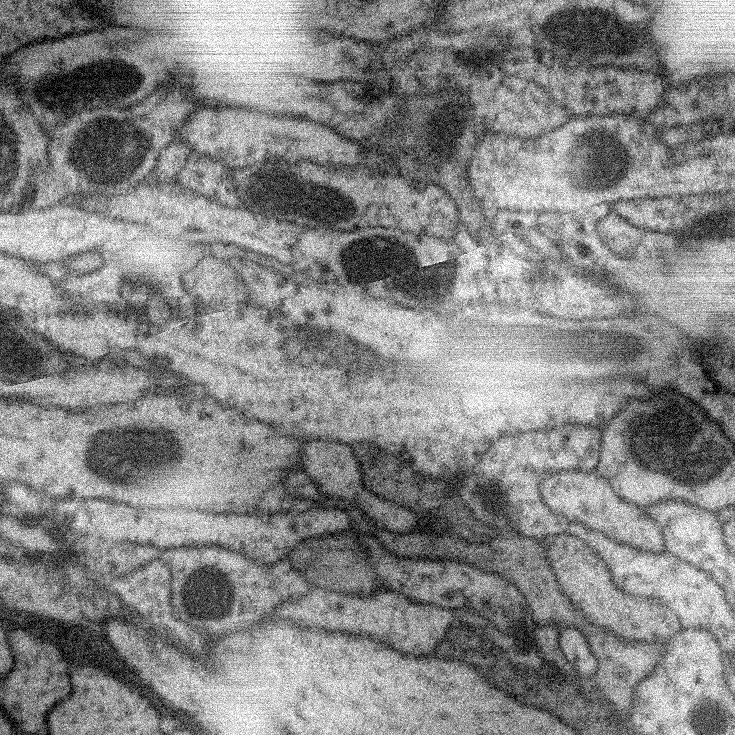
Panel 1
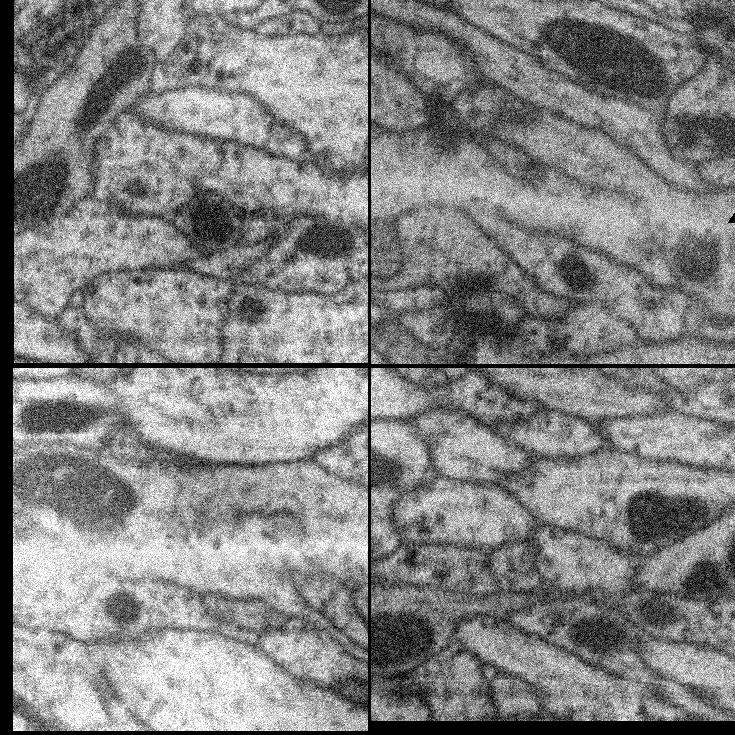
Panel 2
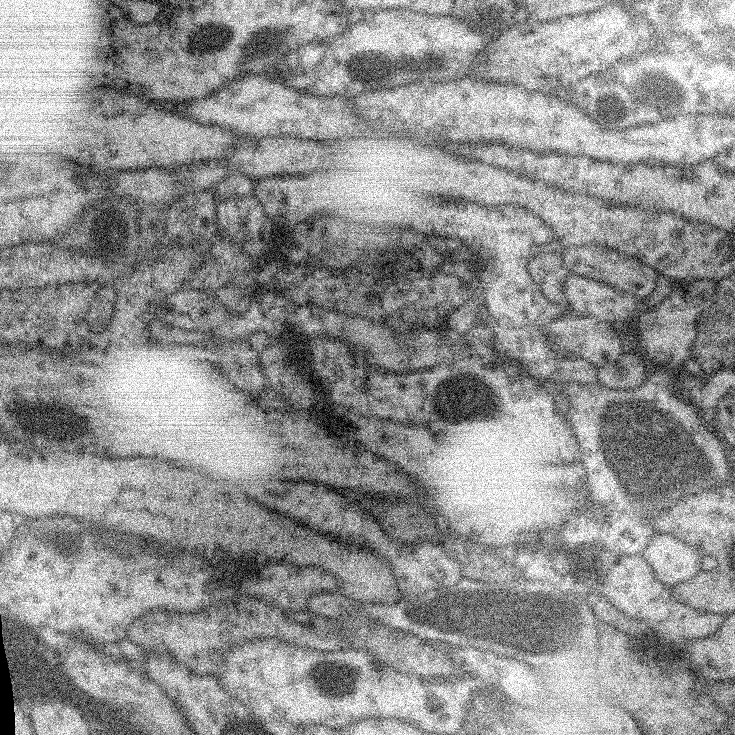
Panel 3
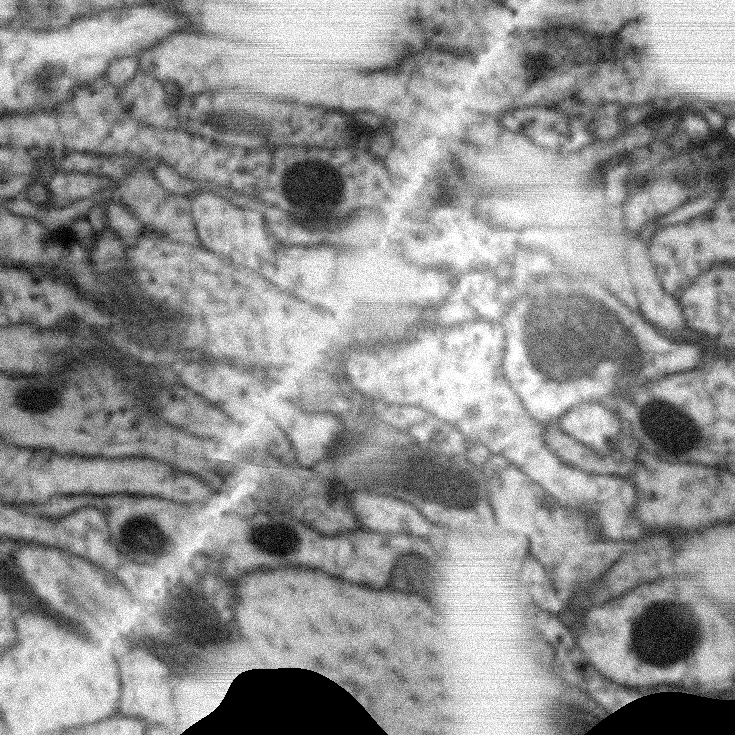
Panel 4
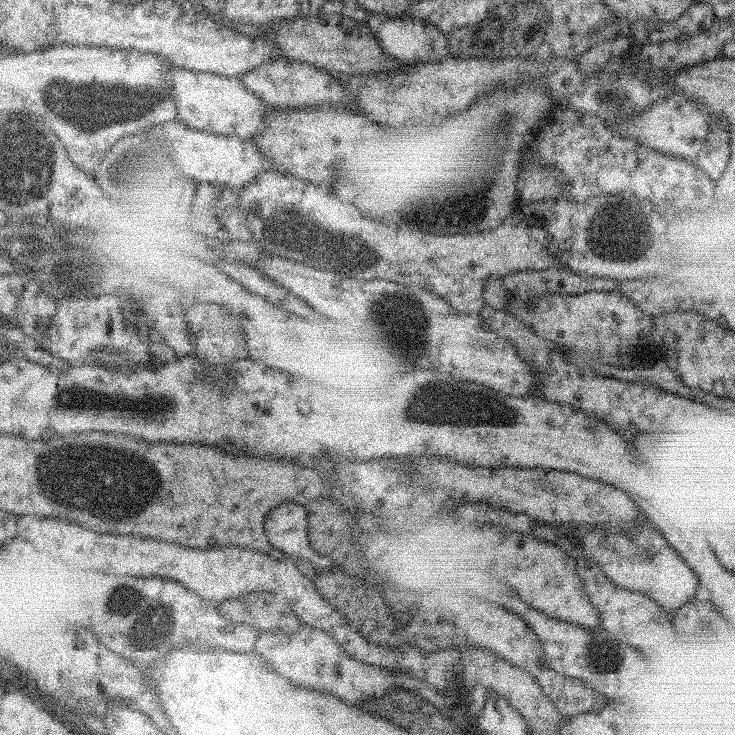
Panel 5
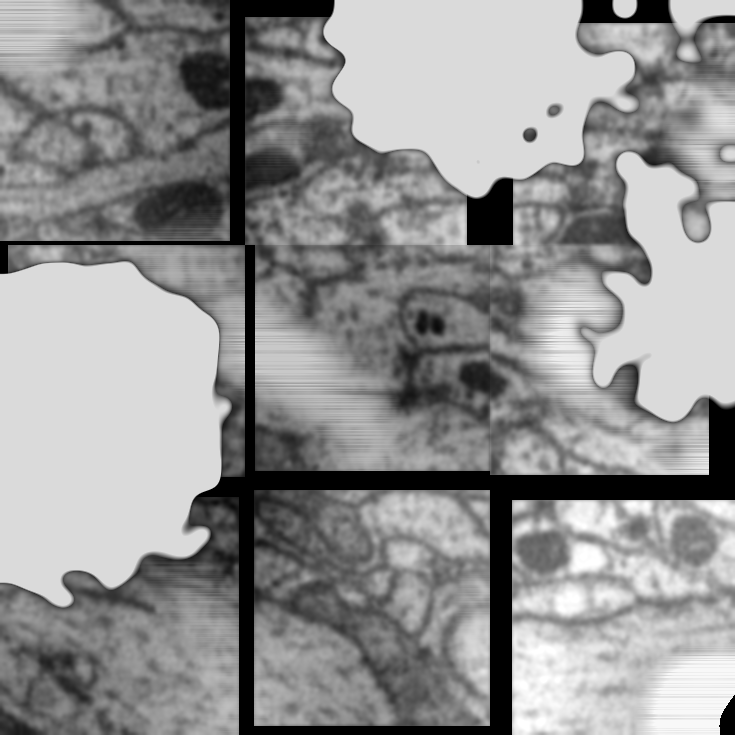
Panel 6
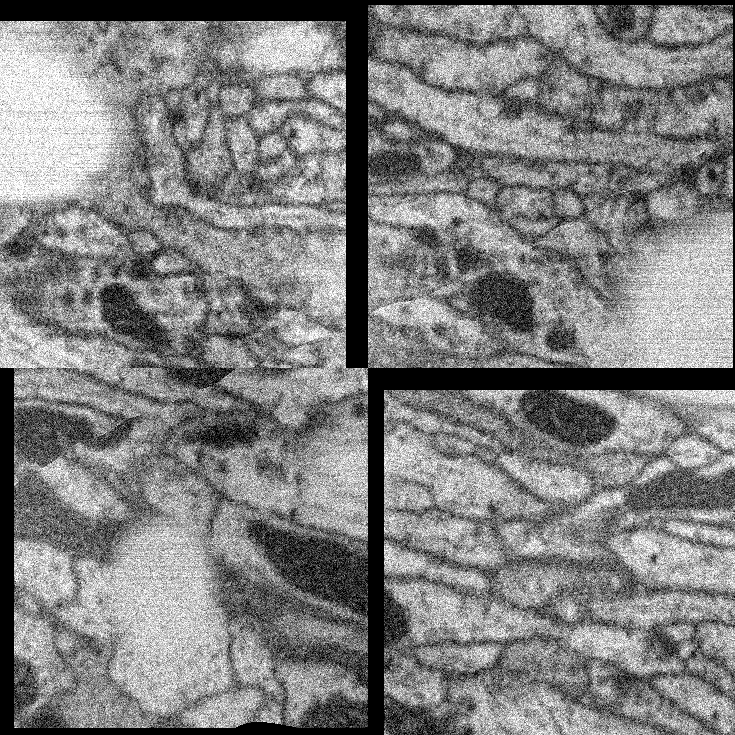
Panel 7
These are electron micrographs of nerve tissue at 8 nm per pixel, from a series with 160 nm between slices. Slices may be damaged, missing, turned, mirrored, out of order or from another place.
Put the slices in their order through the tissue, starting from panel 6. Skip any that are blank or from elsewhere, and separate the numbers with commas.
6, 2, 5, 1, 4, 3, 7

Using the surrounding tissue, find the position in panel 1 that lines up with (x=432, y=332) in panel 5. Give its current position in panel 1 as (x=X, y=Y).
(x=453, y=271)

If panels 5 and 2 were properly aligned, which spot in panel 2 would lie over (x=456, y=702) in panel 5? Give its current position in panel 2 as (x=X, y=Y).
(x=449, y=328)

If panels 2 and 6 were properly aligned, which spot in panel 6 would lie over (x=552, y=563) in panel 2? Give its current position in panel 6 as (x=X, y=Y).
(x=125, y=145)

